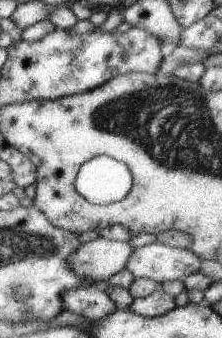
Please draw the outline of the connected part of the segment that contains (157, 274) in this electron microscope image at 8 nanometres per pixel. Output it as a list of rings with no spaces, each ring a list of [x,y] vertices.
[[[155,242],[134,248],[125,269],[136,278],[147,278],[157,283],[182,280],[198,273],[202,259],[192,249],[174,248]]]

